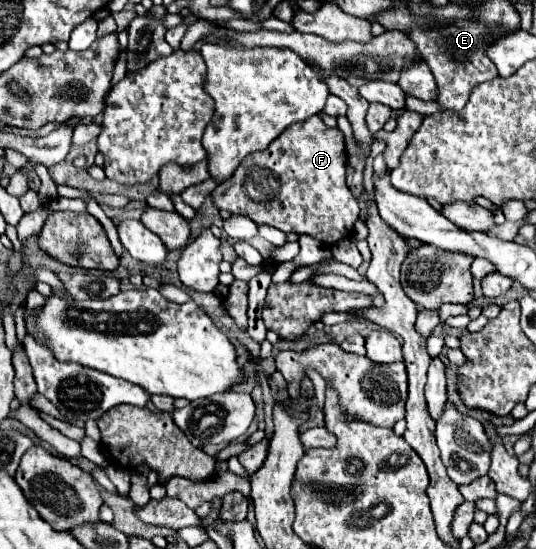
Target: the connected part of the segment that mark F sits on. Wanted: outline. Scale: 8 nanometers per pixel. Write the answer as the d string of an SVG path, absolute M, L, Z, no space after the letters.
M314 116L302 126L290 126L290 130L284 130L266 150L248 154L234 176L216 186L212 200L220 210L244 214L256 224L268 224L282 232L304 232L314 236L318 242L332 246L352 232L360 210L354 194L346 184L346 162L348 156L344 134L338 128L328 128L320 116Z

